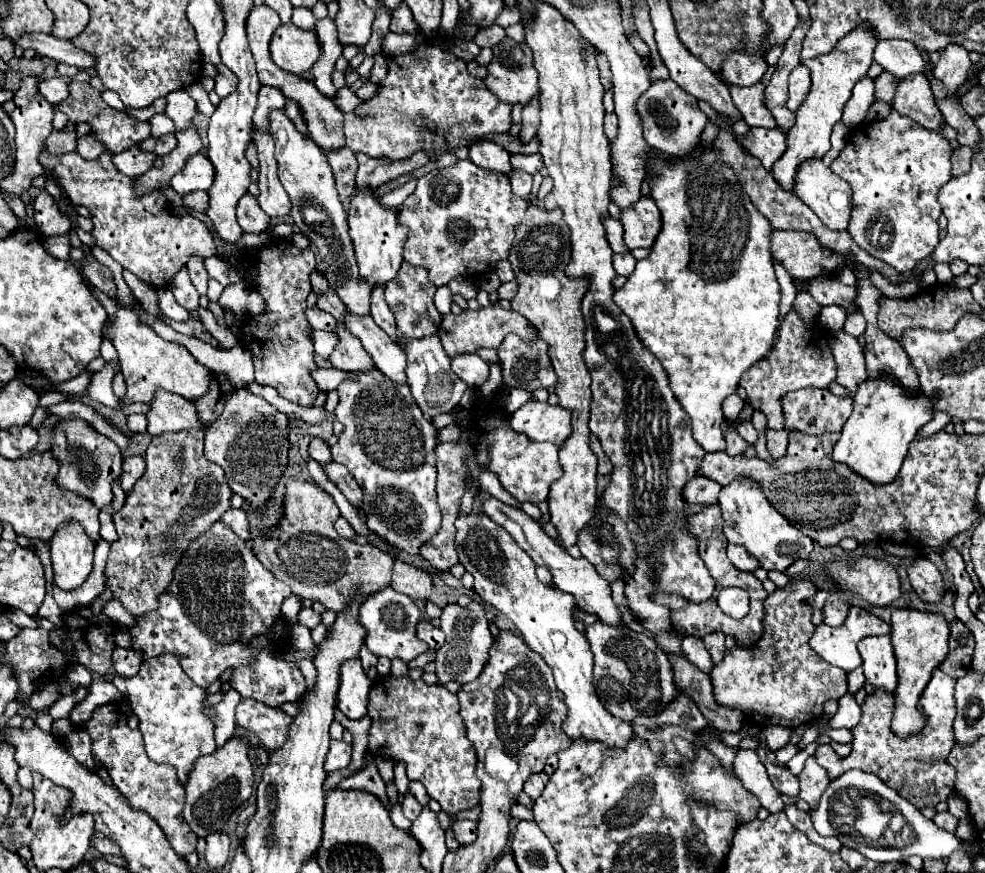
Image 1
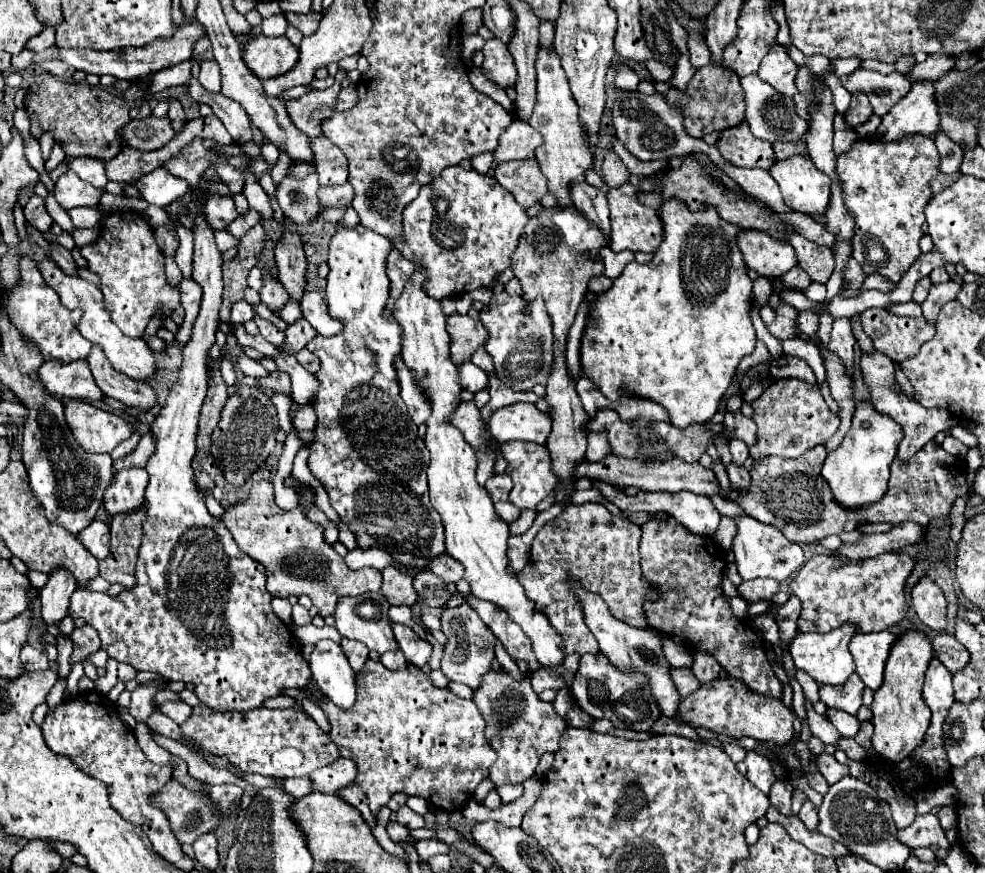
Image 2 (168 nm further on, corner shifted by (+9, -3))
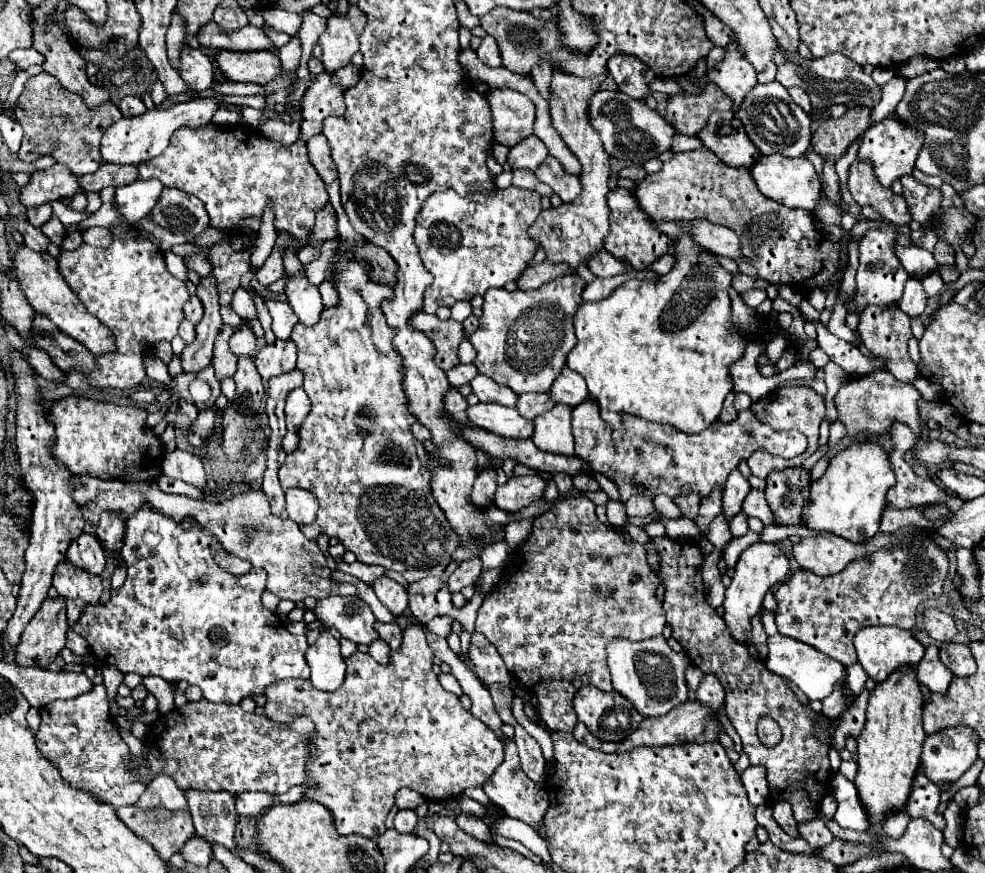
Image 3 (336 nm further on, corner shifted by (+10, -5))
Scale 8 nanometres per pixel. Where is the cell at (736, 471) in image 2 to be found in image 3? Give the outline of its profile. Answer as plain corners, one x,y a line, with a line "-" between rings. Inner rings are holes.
755,487
749,489
749,493
747,493
745,501
743,501
743,513
761,519
765,525
775,523
773,517
771,517
771,509
767,509
767,501
765,501
763,491
759,491

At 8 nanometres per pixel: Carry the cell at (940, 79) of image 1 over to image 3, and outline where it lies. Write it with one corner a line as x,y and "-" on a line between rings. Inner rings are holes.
895,113
883,121
879,121
877,125
873,125
871,129
865,131
861,147
859,147
859,159
871,159
875,165
875,175
879,177
879,183
883,187
891,187
891,183
897,177
903,175
911,175
913,167
915,167
915,159
919,155
919,151
923,149
923,141
925,133
909,123
905,123
903,119
895,117

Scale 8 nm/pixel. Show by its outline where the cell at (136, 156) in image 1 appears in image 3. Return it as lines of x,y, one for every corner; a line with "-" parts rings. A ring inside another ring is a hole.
55,163
43,171
35,171
31,175
31,183
21,189
21,203
25,207
35,207
41,203
49,203
61,197
69,197
83,191
79,185
79,177
67,169
67,165

